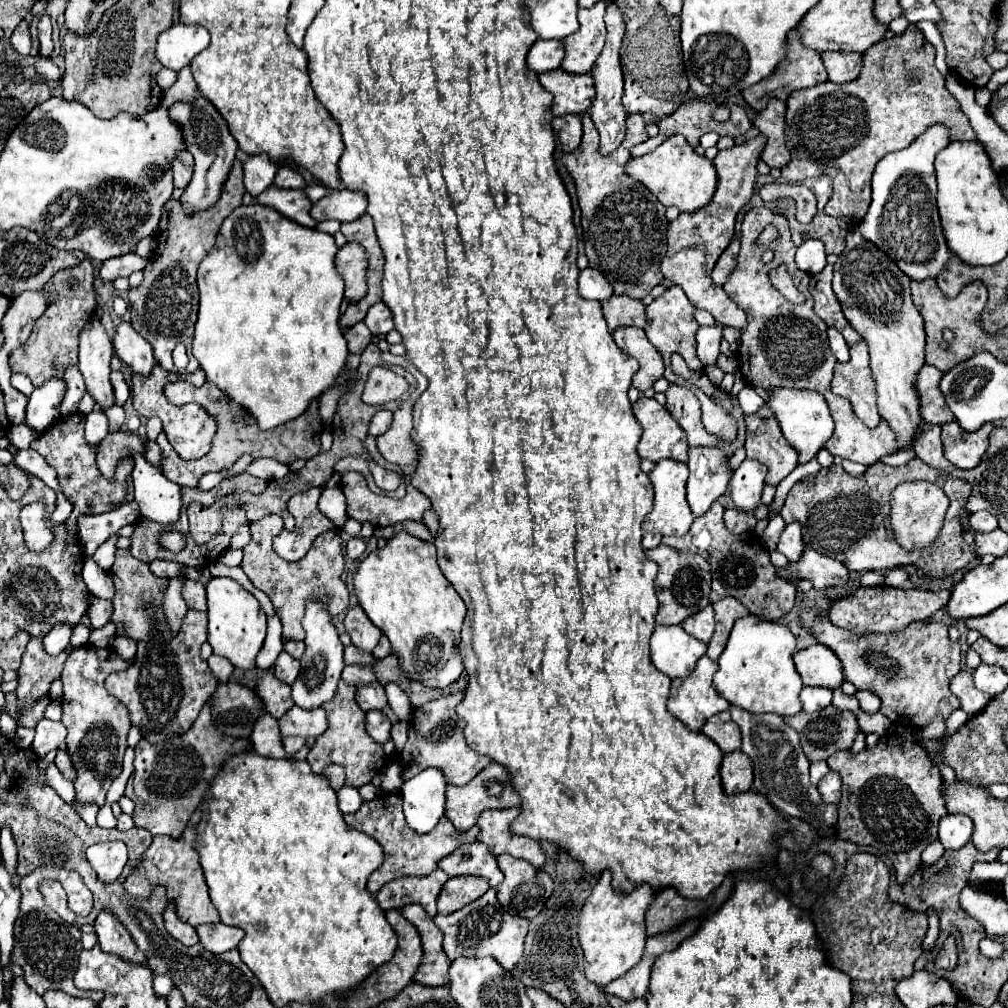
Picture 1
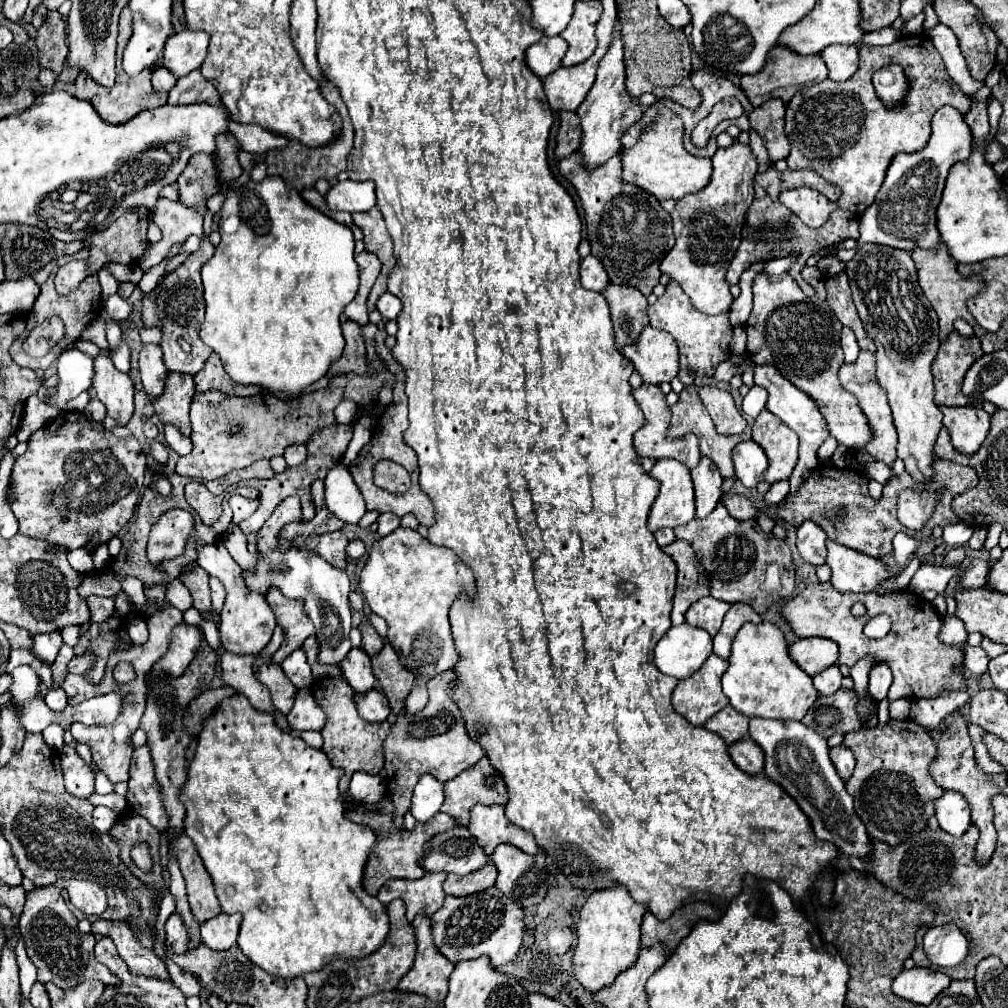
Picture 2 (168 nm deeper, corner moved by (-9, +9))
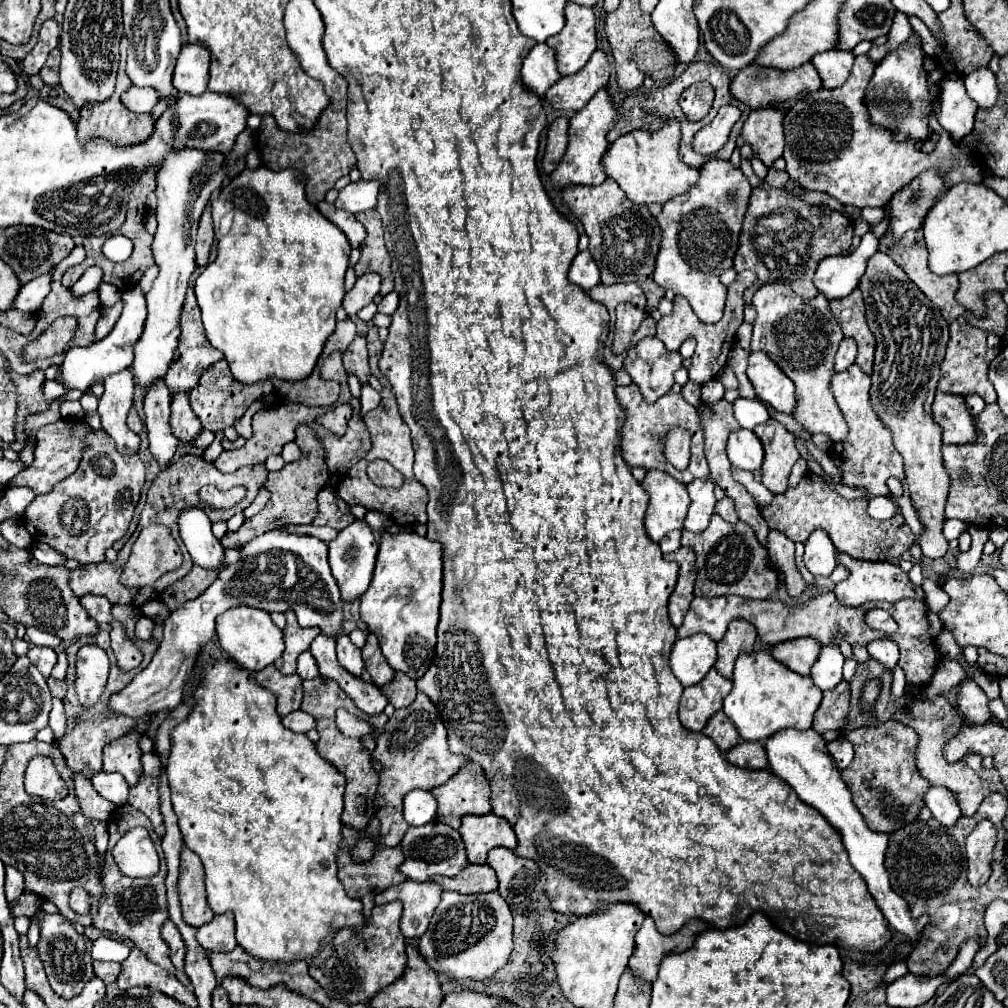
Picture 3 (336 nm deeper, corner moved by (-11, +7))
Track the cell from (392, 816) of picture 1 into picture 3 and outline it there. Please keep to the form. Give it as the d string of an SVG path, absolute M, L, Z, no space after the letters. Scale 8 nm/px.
M372 818L370 824L368 824L368 828L362 830L362 832L358 832L358 830L354 830L354 828L350 828L350 826L342 826L342 842L340 842L340 850L338 850L338 856L342 856L342 864L338 862L338 878L340 878L340 882L344 884L346 894L348 894L350 898L356 898L356 900L362 902L362 906L364 906L364 918L370 916L370 910L374 908L374 896L376 896L378 892L382 892L382 890L386 890L388 886L394 886L394 884L400 884L400 882L406 880L406 876L398 870L400 864L404 862L404 858L402 858L402 848L400 848L400 846L396 846L396 848L380 846L380 848L376 850L374 858L368 860L368 862L354 862L354 860L350 858L350 848L354 848L354 844L356 844L362 836L376 836L376 834L378 834L378 828L380 828L380 822L378 822L376 818Z

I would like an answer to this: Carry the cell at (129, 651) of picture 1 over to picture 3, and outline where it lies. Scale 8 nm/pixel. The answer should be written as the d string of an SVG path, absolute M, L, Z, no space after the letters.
M142 616L138 622L136 622L136 636L142 638L142 640L148 640L152 638L152 630L154 630L154 620Z

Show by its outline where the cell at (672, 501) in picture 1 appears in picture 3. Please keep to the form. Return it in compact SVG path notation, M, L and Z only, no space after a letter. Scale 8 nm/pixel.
M648 470L640 484L650 498L644 514L644 528L648 538L652 542L660 542L664 534L682 530L690 506L686 484L676 482L672 476L660 470Z

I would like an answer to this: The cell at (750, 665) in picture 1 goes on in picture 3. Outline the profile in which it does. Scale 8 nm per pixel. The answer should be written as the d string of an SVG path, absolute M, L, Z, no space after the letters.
M768 652L740 654L734 666L734 686L724 698L724 714L732 720L738 734L748 740L766 740L778 730L808 730L816 708L822 702L822 690L814 686L810 676L800 676L776 662Z

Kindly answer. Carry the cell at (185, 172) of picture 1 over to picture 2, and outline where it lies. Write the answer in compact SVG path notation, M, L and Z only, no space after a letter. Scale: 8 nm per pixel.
M206 152L194 154L188 160L184 172L178 176L178 188L180 188L180 200L186 206L194 206L202 214L206 214L206 200L220 190L212 154Z

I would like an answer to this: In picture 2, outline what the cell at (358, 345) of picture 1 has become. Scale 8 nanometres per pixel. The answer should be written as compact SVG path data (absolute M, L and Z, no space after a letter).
M348 320L342 324L342 332L346 338L346 348L344 348L342 358L332 364L328 374L334 376L334 374L354 372L354 374L368 376L372 368L366 358L366 342L362 340L362 326L358 326L358 322L354 320Z

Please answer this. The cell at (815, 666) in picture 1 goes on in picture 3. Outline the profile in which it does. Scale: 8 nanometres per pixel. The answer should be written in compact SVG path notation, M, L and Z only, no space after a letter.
M798 638L798 640L788 640L772 646L770 654L786 668L802 676L808 676L812 664L820 654L820 644L814 638Z

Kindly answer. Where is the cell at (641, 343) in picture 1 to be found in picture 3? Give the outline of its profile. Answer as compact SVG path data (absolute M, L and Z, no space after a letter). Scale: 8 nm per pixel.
M656 336L640 340L624 360L624 370L632 376L632 382L640 388L648 404L654 404L670 392L674 372L680 366L682 356L678 352L668 352Z

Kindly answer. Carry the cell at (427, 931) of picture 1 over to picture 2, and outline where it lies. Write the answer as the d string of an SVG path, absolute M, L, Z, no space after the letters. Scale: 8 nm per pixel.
M416 916L412 926L418 942L416 960L408 976L398 984L398 990L420 992L432 1000L444 1000L454 964L450 964L450 960L446 960L446 956L442 956L438 948L434 948L428 916Z

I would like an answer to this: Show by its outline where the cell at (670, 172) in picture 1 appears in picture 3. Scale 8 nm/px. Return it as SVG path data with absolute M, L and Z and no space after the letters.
M668 122L660 132L648 130L632 130L618 140L614 140L604 158L602 166L608 178L614 178L618 186L624 190L630 202L640 206L648 206L652 202L664 204L670 198L684 194L698 178L700 172L678 158L678 142L680 142L680 124Z

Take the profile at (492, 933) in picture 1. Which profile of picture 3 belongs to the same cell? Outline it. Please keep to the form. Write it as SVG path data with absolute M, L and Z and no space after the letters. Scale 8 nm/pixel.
M442 892L442 902L434 910L432 922L418 942L418 950L428 962L428 966L432 966L432 970L436 970L438 974L450 976L454 980L476 982L490 978L492 974L496 974L496 970L500 970L508 962L508 956L512 952L512 914L506 900L498 892L472 896L464 896L458 892Z

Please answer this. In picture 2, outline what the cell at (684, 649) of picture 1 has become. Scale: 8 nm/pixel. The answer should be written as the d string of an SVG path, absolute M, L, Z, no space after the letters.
M690 624L672 626L654 648L654 664L660 672L678 680L692 676L712 652L712 636Z

